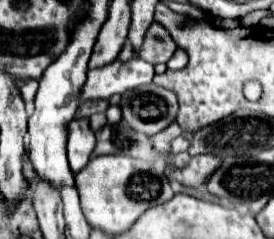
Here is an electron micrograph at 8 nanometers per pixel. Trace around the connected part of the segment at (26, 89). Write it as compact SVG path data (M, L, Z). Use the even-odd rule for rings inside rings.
M27 80L27 82L21 86L21 94L23 94L23 98L25 98L29 110L31 110L31 106L33 106L35 92L37 92L37 82L35 82L35 80Z

